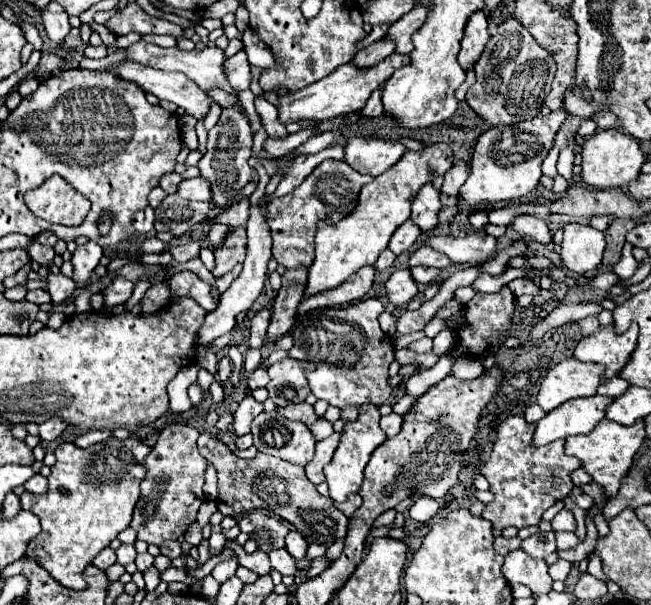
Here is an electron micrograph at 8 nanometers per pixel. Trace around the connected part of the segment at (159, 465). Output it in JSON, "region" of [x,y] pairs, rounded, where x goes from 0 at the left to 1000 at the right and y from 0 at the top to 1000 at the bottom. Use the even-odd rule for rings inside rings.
{"region":[[[281,699],[257,702],[232,749],[223,755],[226,785],[217,795],[217,821],[210,828],[201,871],[210,874],[210,891],[235,901],[247,901],[260,891],[272,891],[287,878],[287,871],[300,861],[309,831],[315,828],[312,815],[312,785],[318,775],[318,762],[309,755],[303,742],[306,712],[300,706]]]}

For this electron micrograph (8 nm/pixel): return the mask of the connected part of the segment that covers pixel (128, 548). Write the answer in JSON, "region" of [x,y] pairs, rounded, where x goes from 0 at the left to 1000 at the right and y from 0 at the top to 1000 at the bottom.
{"region":[[[186,901],[180,907],[180,931],[195,934],[195,931],[204,931],[204,927],[207,927],[207,904],[204,901]]]}

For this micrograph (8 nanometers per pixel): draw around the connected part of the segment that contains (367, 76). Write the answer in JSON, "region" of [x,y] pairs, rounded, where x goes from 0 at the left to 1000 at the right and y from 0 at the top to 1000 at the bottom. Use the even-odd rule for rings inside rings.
{"region":[[[601,88],[598,94],[591,94],[585,104],[573,107],[573,111],[548,111],[545,104],[533,104],[524,107],[521,114],[515,114],[508,124],[496,127],[493,134],[429,160],[429,197],[432,203],[447,203],[447,200],[459,200],[459,197],[487,197],[487,200],[502,200],[521,190],[533,190],[542,183],[555,183],[564,170],[564,164],[570,160],[570,154],[576,147],[582,147],[601,124],[607,114],[622,111],[628,104],[628,91],[616,91],[616,88]]]}

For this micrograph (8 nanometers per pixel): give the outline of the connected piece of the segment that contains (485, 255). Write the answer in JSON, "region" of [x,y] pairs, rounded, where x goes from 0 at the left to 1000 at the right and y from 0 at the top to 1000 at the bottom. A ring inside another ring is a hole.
{"region":[[[733,382],[720,385],[714,392],[674,392],[674,388],[659,388],[653,405],[674,412],[677,418],[687,418],[687,425],[699,428],[702,435],[730,435],[742,438],[751,428],[760,425],[763,412],[763,395]]]}

